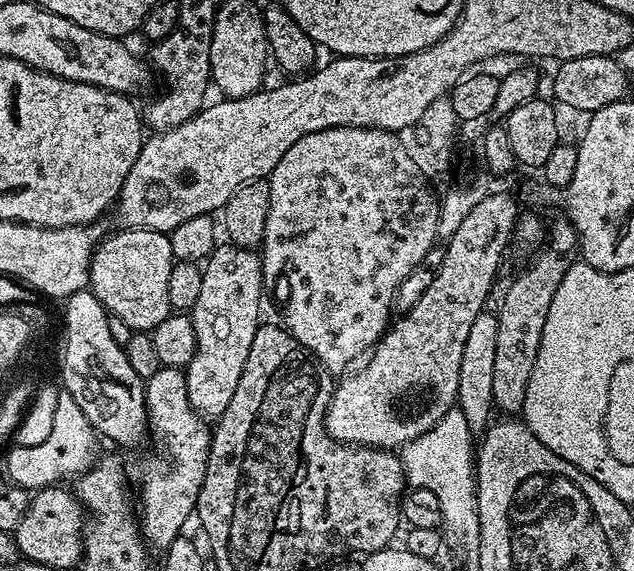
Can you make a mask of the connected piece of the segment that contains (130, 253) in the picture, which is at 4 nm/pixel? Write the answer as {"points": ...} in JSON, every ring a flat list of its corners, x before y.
{"points":[[125,227,124,232,116,232,113,236,105,235,96,246,92,254,92,265,88,282,90,290,102,302,109,316,122,318,126,326,130,326,133,332,151,333,152,329,158,326,170,314,170,270,174,263,174,257,170,250,168,236,162,232,146,230,145,228]]}

